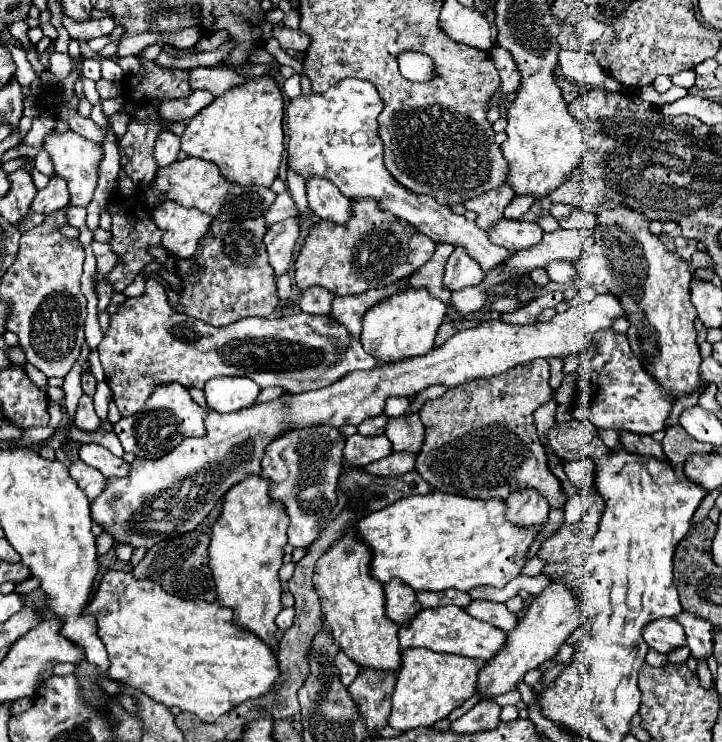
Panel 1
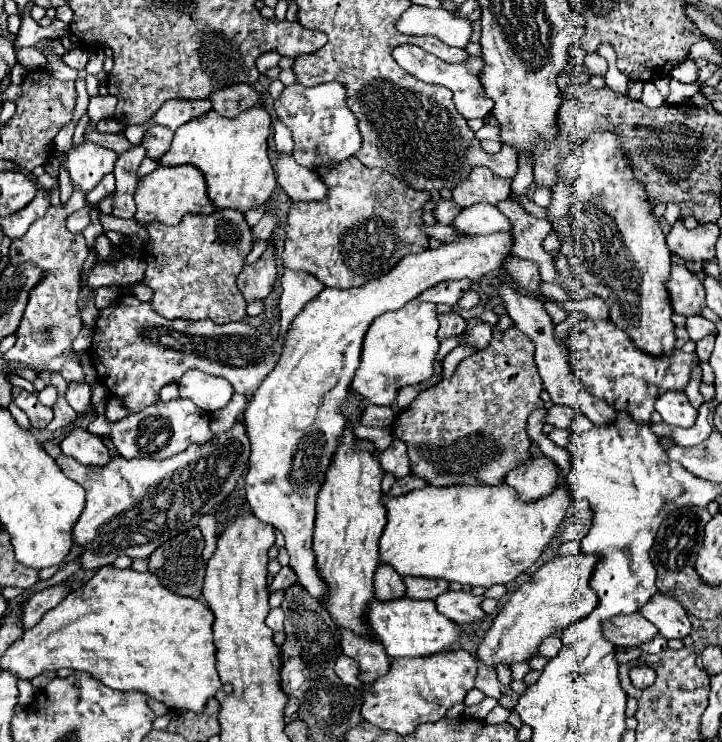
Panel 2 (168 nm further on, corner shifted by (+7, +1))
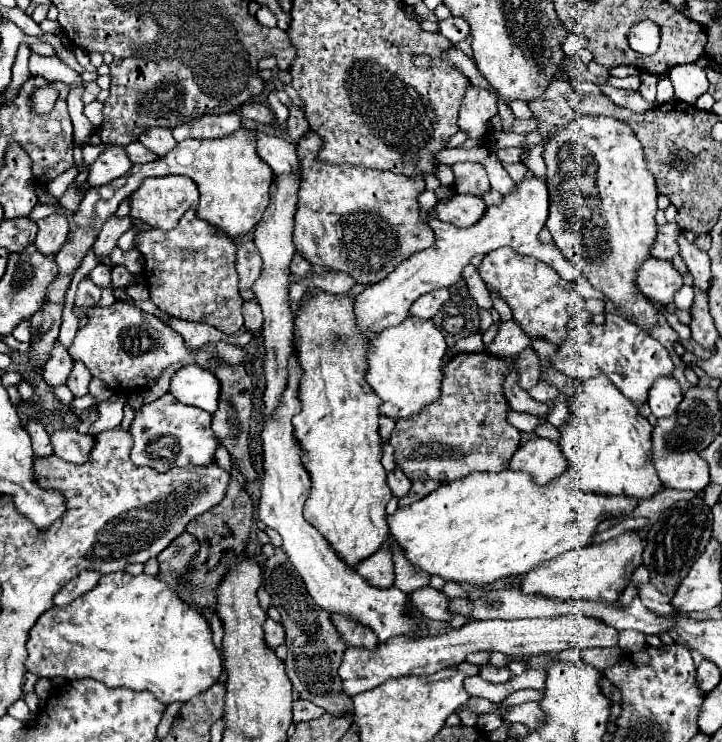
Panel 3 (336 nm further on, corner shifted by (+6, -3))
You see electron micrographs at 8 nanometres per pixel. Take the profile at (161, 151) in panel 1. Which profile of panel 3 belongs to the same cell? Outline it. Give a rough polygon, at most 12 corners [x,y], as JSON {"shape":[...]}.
{"shape":[[149,128],[139,142],[157,156],[177,144],[167,128]]}

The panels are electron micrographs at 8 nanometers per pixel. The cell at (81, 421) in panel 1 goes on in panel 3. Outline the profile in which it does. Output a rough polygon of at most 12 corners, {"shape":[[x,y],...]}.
{"shape":[[73,360],[67,378],[69,388],[77,398],[85,396],[91,372],[83,362]]}

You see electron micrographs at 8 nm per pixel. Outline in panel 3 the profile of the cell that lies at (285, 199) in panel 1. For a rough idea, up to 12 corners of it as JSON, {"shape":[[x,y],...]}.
{"shape":[[251,240],[237,250],[239,290],[261,276],[261,256]]}

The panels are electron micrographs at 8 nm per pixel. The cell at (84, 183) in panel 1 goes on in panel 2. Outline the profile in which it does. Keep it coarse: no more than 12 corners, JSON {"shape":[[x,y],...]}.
{"shape":[[90,142],[64,152],[72,186],[88,194],[114,170],[114,152]]}

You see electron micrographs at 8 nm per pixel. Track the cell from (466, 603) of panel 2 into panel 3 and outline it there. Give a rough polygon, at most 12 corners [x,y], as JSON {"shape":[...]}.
{"shape":[[431,586],[417,588],[409,602],[431,620],[447,622],[449,598]]}

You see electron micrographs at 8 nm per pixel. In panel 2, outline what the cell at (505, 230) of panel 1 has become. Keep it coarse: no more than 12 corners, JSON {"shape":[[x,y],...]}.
{"shape":[[492,204],[462,210],[462,234],[510,232],[510,220]]}

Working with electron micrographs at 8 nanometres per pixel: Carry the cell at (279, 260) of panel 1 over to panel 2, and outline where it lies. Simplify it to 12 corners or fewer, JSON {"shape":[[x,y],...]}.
{"shape":[[276,246],[244,266],[238,286],[252,302],[266,298],[276,282]]}

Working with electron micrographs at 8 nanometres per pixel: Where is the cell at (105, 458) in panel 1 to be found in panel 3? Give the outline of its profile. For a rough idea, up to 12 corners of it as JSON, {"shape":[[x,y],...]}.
{"shape":[[75,428],[51,434],[53,454],[83,464],[93,436]]}

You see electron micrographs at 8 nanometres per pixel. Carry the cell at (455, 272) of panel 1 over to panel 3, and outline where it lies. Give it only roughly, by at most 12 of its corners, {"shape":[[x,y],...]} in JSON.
{"shape":[[447,288],[413,302],[409,316],[431,320],[449,300]]}

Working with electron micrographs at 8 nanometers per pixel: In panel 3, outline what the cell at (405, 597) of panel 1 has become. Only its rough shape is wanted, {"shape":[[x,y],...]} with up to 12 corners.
{"shape":[[387,546],[361,560],[355,570],[375,588],[393,586]]}

